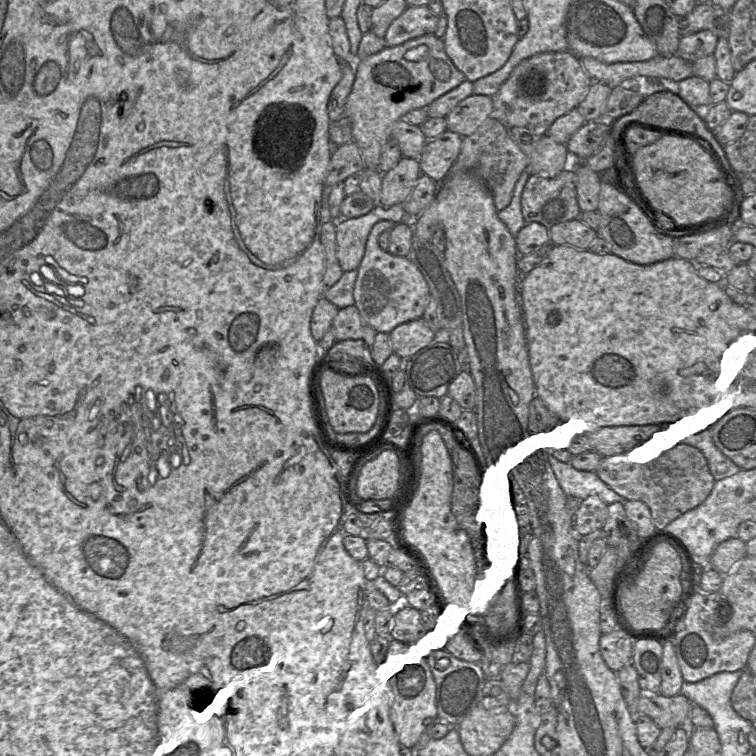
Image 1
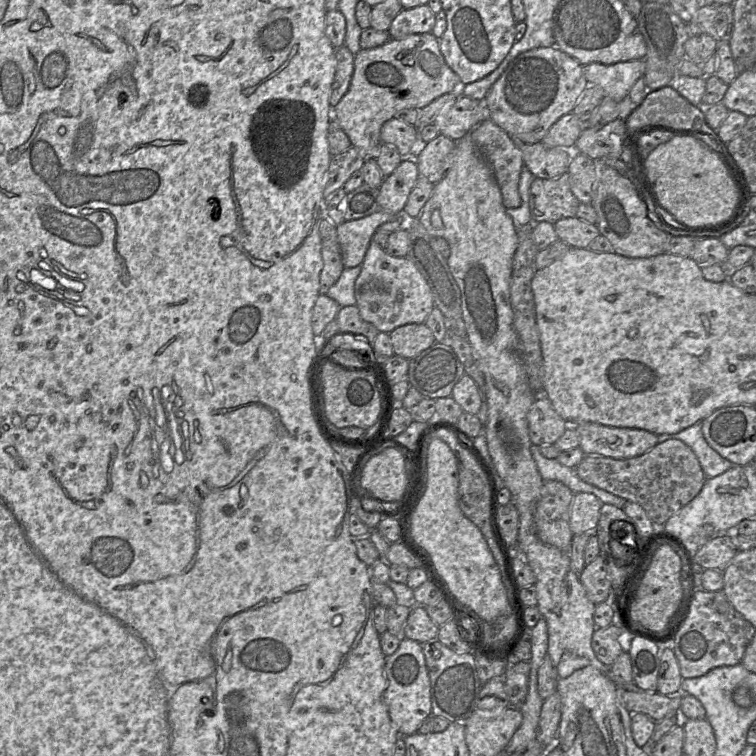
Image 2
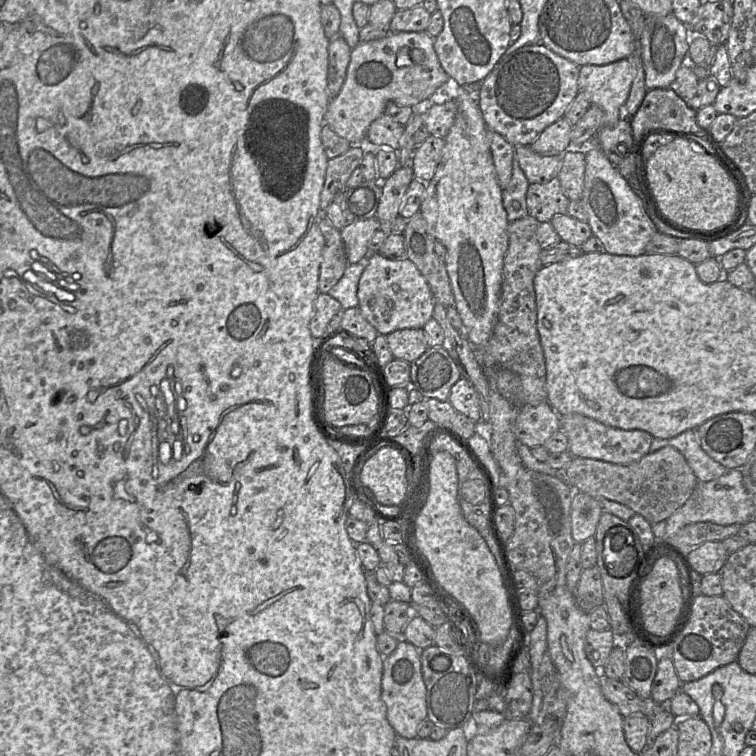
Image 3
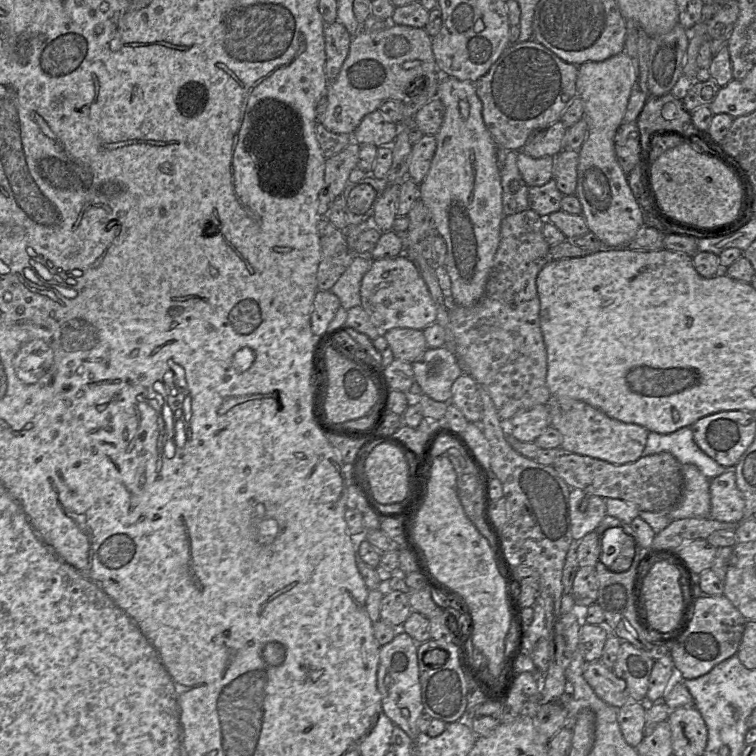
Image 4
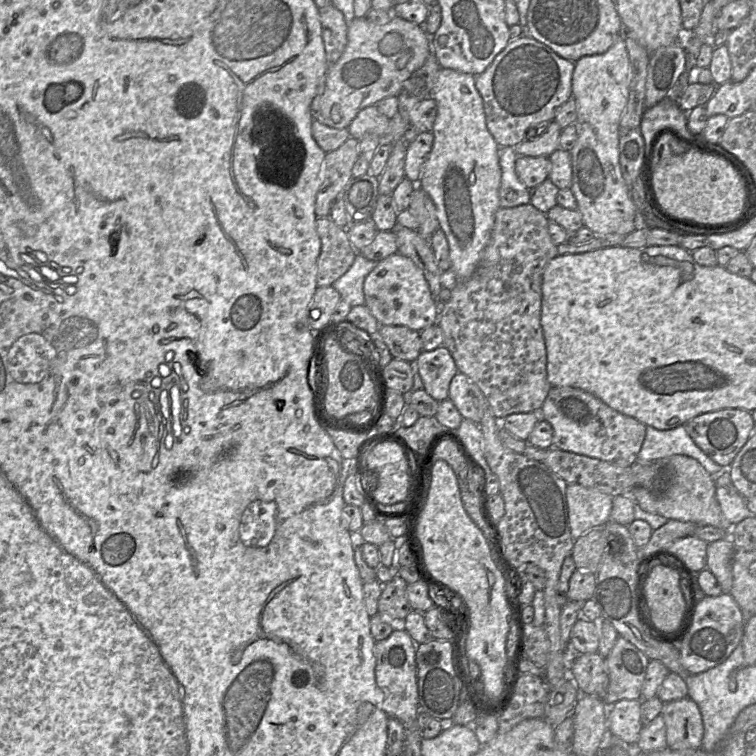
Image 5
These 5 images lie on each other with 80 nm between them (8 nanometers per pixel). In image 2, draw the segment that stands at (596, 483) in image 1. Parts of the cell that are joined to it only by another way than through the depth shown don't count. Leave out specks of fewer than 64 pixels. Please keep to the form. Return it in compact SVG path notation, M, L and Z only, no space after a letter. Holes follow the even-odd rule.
M532 446L531 452L537 465L538 471L544 481L558 481L566 485L574 494L590 493L595 495L602 503L607 501L621 508L625 505L626 500L615 496L605 490L599 489L583 481L578 475L575 468L562 465L557 459L548 459L540 451L540 446Z

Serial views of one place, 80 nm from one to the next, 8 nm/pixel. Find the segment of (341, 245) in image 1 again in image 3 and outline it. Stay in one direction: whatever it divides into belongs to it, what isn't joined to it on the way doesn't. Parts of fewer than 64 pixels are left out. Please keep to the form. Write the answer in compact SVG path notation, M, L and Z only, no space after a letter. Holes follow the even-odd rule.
M373 217L364 221L347 223L340 230L348 264L356 264L366 260L369 255L369 242L381 227L380 221Z

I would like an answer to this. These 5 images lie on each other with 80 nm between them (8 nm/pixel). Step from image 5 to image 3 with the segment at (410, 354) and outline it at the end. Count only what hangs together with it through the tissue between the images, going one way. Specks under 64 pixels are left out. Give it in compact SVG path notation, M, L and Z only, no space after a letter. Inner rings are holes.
M400 329L386 335L394 359L408 363L418 359L428 348L428 337L424 329Z

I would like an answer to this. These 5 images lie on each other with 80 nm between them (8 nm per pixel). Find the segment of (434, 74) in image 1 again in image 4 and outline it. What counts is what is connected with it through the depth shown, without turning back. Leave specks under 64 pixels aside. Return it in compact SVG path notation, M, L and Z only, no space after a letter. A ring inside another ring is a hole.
M389 22L388 26L383 30L366 32L362 30L362 25L360 25L360 30L354 36L351 36L349 54L345 59L339 71L338 76L333 82L331 82L328 85L325 96L320 100L317 106L318 122L323 124L324 127L331 132L338 133L338 134L348 134L351 136L355 131L355 129L360 124L360 122L362 121L362 119L367 114L379 109L381 104L384 103L385 101L396 100L396 101L406 102L407 88L415 79L417 79L418 77L424 77L426 74L433 74L433 73L440 72L438 70L436 60L432 51L432 38L433 37L430 37L424 28L414 28L409 26L396 25Z

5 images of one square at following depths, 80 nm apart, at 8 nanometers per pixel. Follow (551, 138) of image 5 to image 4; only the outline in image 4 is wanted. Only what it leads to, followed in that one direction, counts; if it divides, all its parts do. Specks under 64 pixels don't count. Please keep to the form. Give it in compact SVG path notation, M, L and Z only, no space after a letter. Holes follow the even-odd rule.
M559 120L543 131L536 132L519 150L533 158L556 156L563 150L563 138L567 127Z

